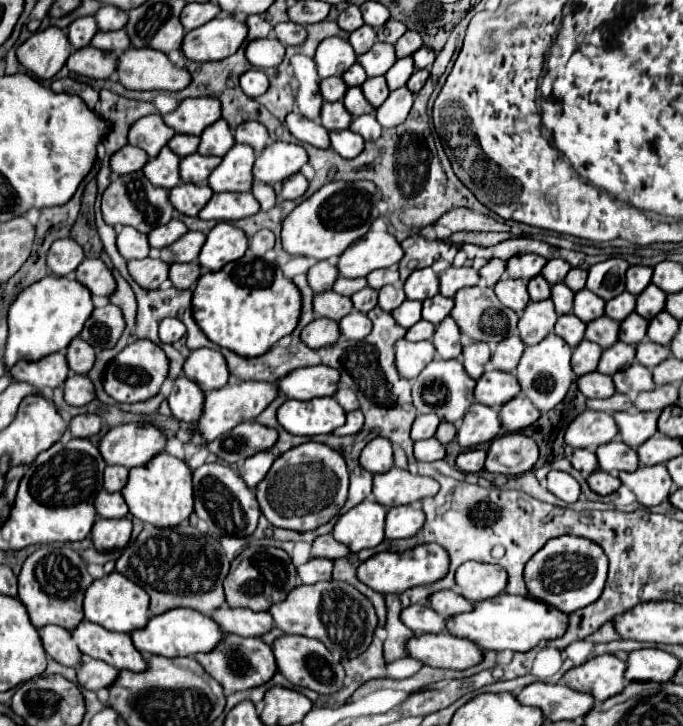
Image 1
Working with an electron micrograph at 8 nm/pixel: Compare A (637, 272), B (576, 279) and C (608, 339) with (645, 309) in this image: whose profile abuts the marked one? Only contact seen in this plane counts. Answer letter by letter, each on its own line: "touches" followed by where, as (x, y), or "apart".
A: touches (644, 288)
B: apart
C: apart

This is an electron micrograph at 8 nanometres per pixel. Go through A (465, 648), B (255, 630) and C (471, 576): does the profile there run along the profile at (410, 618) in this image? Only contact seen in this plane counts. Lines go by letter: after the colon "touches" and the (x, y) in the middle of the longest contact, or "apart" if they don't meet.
A: touches (430, 632)
B: apart
C: apart

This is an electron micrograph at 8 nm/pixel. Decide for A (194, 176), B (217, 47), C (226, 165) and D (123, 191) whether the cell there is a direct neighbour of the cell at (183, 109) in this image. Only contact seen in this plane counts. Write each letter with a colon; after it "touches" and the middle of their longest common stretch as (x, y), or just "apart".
A: apart
B: apart
C: apart
D: apart

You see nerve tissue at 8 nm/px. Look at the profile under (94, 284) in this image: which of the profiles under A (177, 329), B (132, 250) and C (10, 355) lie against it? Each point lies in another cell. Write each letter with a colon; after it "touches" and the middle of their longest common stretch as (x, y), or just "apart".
A: apart
B: apart
C: touches (82, 284)

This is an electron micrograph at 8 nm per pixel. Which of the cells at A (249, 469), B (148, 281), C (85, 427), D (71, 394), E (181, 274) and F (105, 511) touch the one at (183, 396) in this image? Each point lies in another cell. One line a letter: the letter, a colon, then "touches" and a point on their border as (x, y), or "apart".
A: apart
B: apart
C: apart
D: apart
E: apart
F: apart

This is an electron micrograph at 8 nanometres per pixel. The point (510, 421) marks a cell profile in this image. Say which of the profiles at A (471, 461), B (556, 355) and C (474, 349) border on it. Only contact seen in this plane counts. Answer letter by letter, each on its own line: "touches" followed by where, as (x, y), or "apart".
A: apart
B: touches (531, 402)
C: apart

